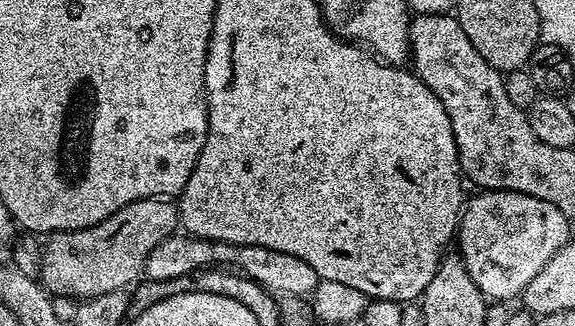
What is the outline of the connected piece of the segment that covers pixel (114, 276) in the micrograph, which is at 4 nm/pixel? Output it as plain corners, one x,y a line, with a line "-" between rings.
135,200
135,204
119,208
119,212
99,224
82,230
61,230
52,235
43,246
39,281
50,295
65,295
76,300
124,291
144,275
147,256
155,252
155,244
170,238
178,226
179,210
172,201

